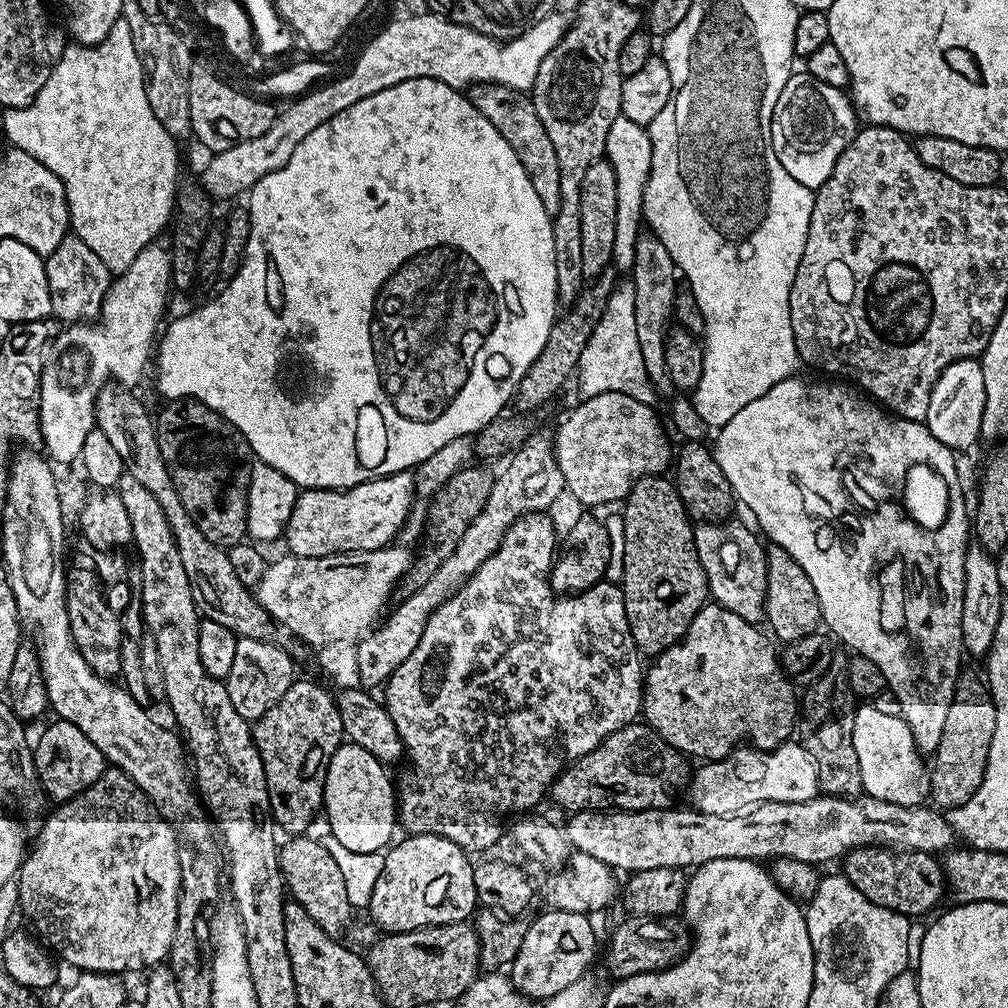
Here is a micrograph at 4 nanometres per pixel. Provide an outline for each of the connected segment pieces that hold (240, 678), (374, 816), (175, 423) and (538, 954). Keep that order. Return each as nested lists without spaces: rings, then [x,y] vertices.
[[[239,637],[236,642],[231,672],[225,681],[230,702],[244,720],[255,722],[281,700],[282,695],[295,683],[294,664],[281,645]]]
[[[354,742],[341,743],[328,763],[328,773],[324,775],[324,802],[323,811],[328,811],[327,827],[346,846],[346,850],[355,852],[379,852],[389,847],[393,839],[392,831],[398,828],[398,796],[392,793],[392,784],[384,773],[385,765],[374,758],[362,746]]]
[[[169,400],[154,423],[162,459],[186,511],[210,542],[230,549],[248,536],[252,447],[226,418],[197,400]]]
[[[561,908],[547,910],[529,923],[522,950],[510,965],[514,986],[533,1002],[549,1000],[554,994],[566,990],[589,971],[596,960],[596,928],[583,912],[567,912]]]

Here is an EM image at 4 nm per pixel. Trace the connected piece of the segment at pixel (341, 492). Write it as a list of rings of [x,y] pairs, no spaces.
[[[411,471],[379,476],[377,480],[367,480],[353,488],[305,488],[296,497],[282,540],[288,543],[287,551],[291,555],[306,558],[387,548],[409,519],[412,500],[414,483]]]

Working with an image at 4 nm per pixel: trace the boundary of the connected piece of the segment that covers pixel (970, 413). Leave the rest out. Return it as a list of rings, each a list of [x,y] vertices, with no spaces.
[[[979,359],[959,360],[938,378],[928,403],[927,426],[930,434],[938,438],[947,448],[959,450],[968,448],[981,439],[980,427],[984,421],[986,406],[986,382],[982,382],[982,366]]]

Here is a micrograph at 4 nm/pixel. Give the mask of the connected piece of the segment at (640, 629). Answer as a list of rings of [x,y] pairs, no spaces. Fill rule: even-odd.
[[[663,475],[643,476],[626,497],[624,517],[624,579],[622,591],[626,618],[636,649],[645,657],[655,658],[670,646],[679,644],[688,633],[690,622],[700,613],[709,599],[708,579],[698,562],[694,546],[694,524],[684,508],[675,483],[663,480]]]

